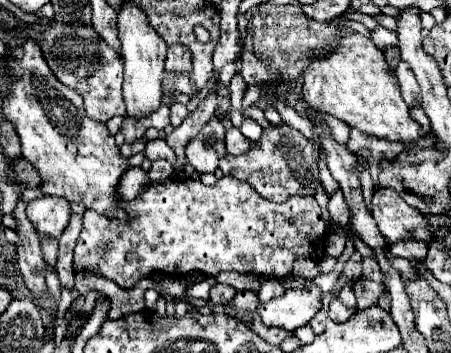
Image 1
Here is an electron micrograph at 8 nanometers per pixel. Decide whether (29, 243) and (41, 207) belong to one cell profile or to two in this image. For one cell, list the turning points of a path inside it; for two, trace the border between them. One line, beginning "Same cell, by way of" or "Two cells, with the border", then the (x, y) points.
Two cells, with the border (26, 203), (25, 209), (27, 217), (30, 219), (30, 222), (32, 222), (32, 224), (34, 225), (36, 232), (38, 232), (38, 234), (42, 238)

